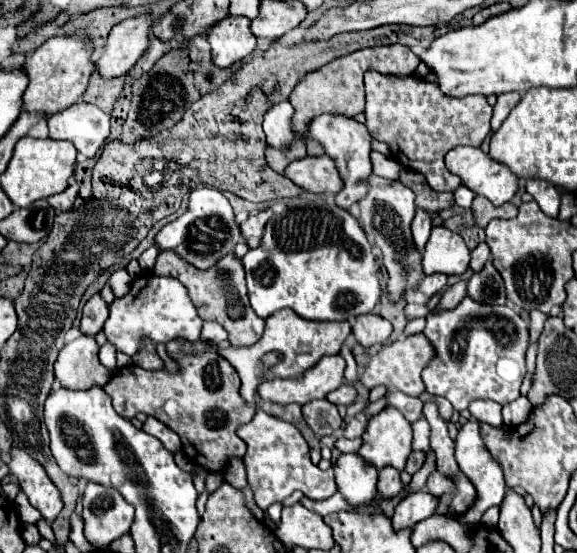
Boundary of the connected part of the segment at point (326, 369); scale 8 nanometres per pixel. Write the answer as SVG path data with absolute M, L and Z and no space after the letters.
M340 354L324 356L302 378L274 378L262 382L258 394L276 404L306 404L314 398L326 398L328 392L342 386L344 368L346 362Z

